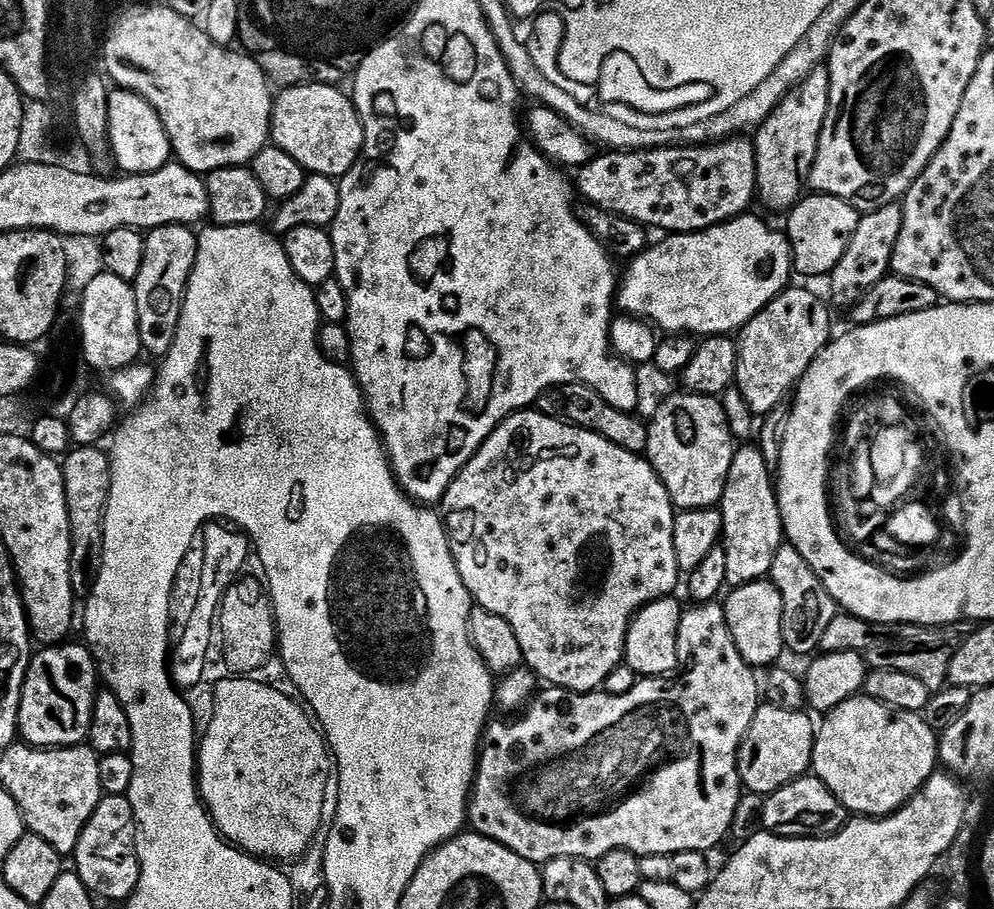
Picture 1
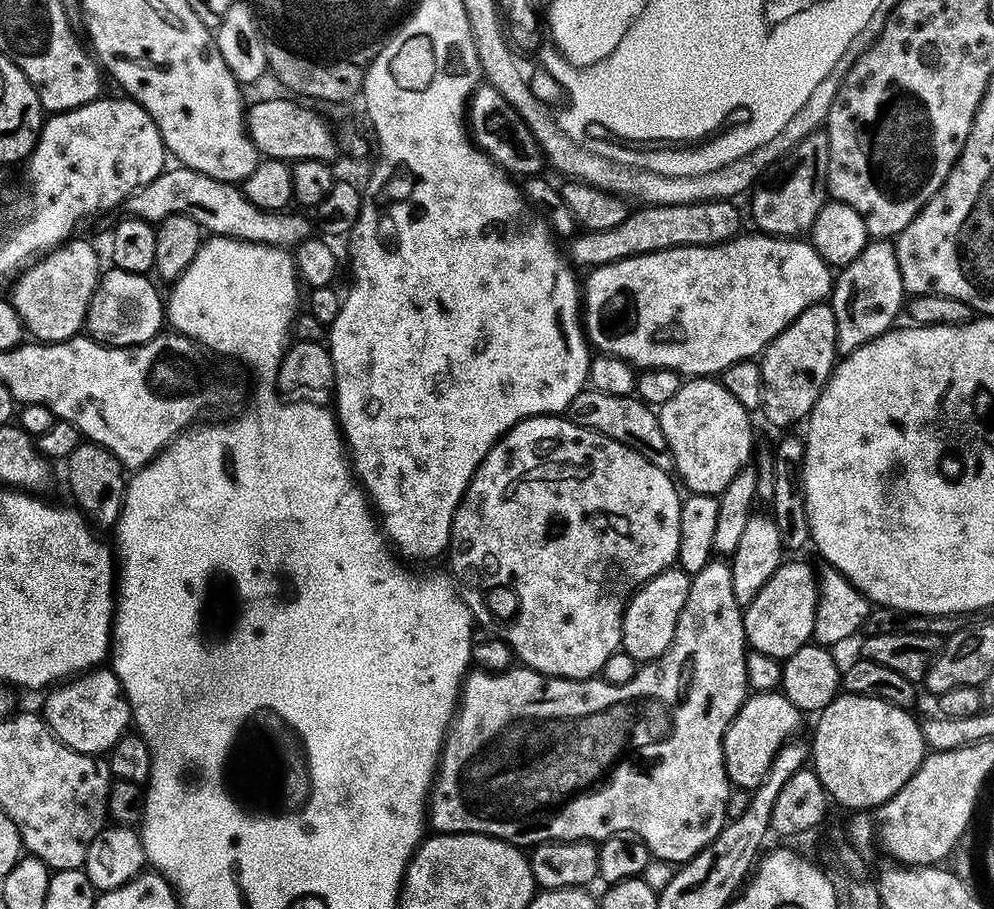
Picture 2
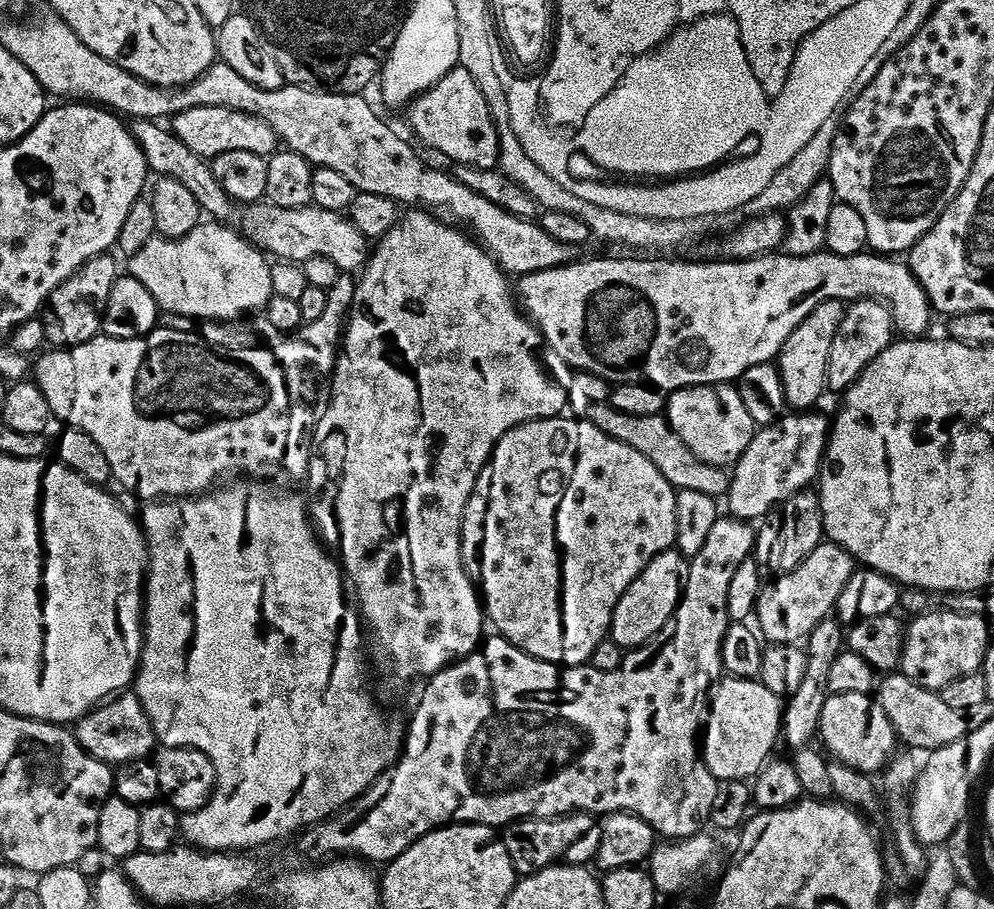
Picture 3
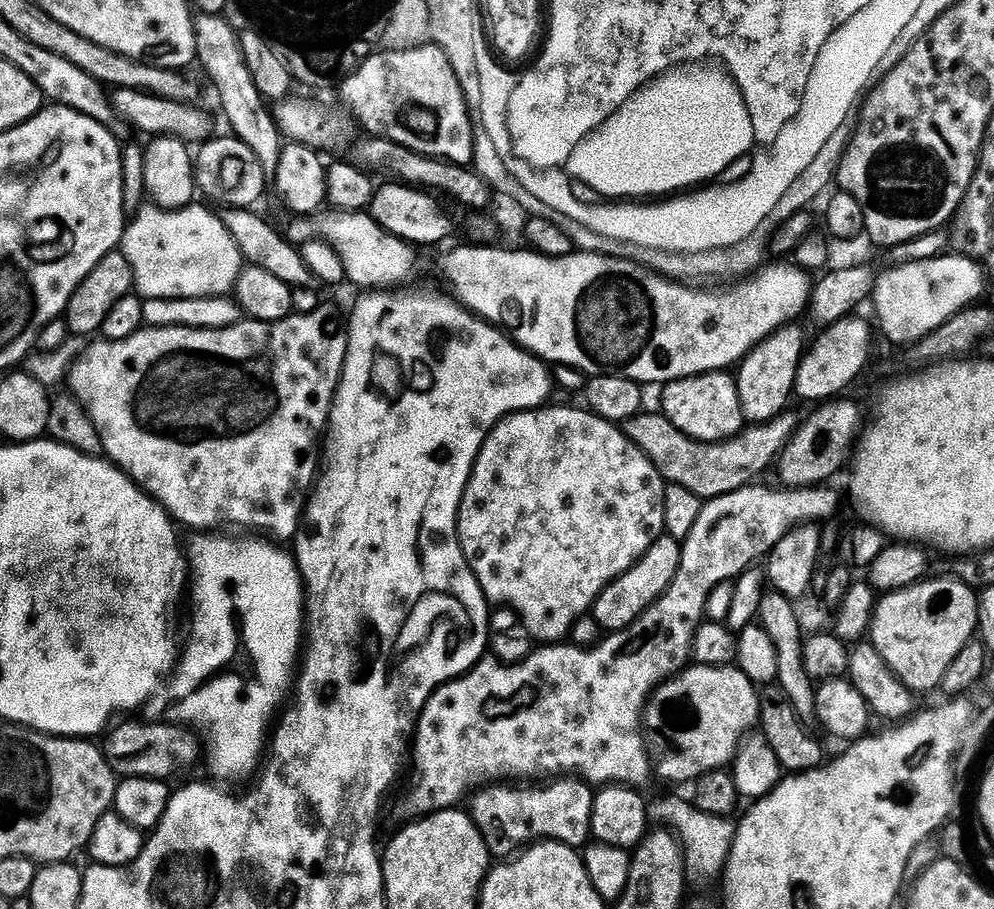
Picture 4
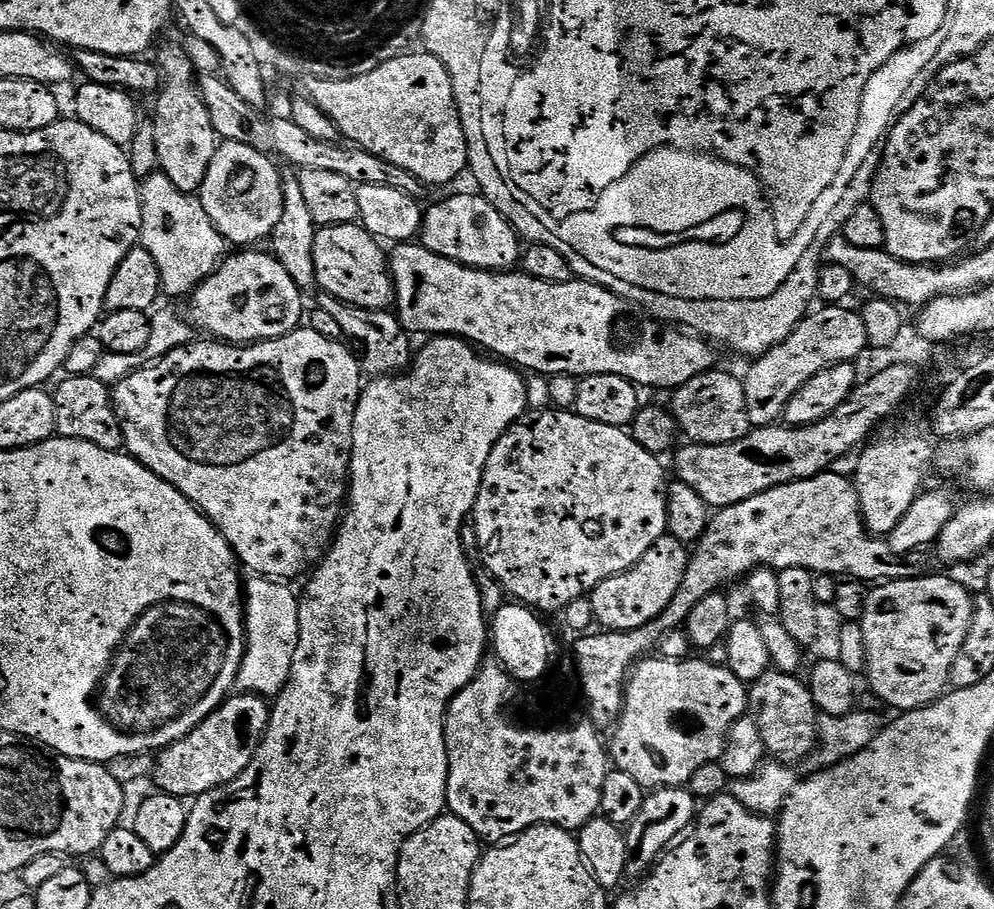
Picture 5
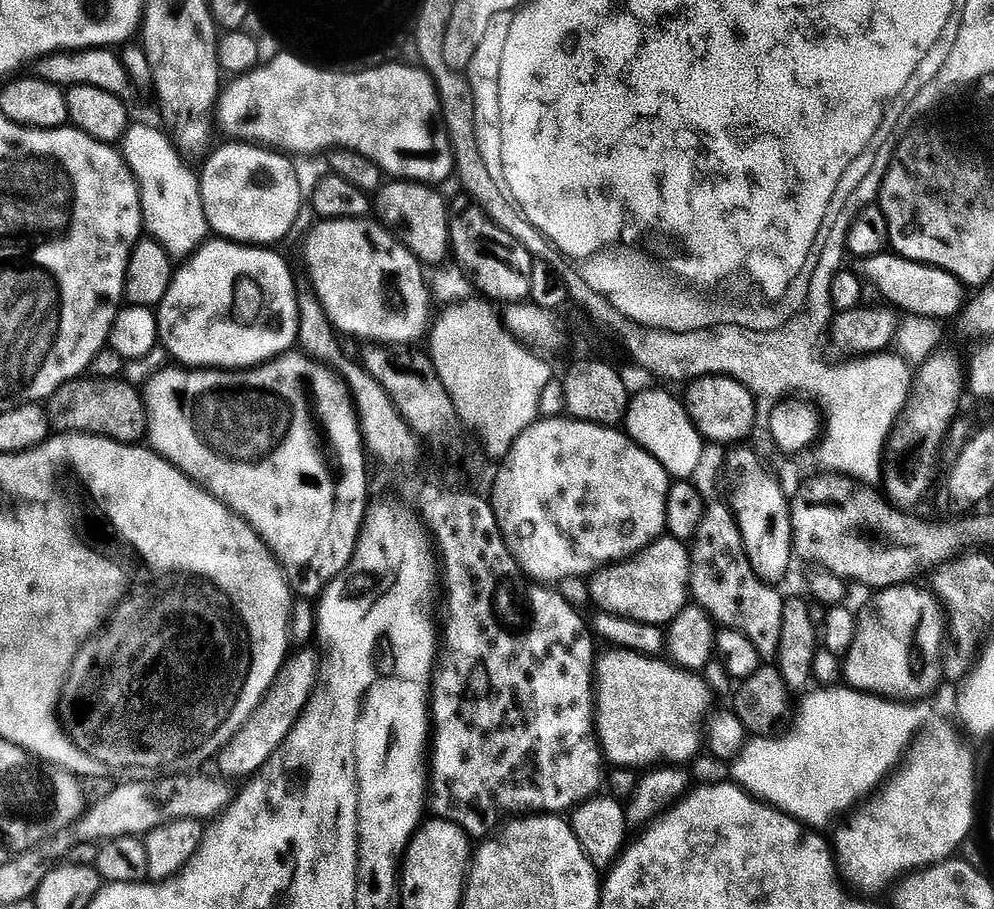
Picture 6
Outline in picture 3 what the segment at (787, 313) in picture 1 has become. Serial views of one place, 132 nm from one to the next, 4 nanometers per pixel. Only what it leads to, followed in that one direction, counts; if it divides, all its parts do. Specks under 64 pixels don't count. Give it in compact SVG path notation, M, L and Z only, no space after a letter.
M827 300L822 302L806 319L790 334L786 346L778 357L780 377L784 383L784 393L788 399L787 407L792 410L812 410L817 406L820 395L826 392L826 366L830 362L830 348L834 346L834 338L838 328L842 326L842 318L846 315L846 304L843 300Z

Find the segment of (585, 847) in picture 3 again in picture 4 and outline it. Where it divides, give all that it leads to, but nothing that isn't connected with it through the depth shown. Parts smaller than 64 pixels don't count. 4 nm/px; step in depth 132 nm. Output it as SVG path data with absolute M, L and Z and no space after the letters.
M556 778L543 786L513 786L501 782L479 789L471 797L470 815L492 850L502 847L504 840L520 845L556 840L579 849L587 845L592 836L593 799L593 789L579 778Z

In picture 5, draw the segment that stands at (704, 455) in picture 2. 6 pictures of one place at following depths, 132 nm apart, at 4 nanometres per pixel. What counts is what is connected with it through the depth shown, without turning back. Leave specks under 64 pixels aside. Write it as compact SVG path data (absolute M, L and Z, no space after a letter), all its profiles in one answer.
M709 370L700 376L690 378L681 388L675 389L671 393L672 405L670 411L676 418L676 422L681 433L688 435L687 439L693 444L732 444L738 438L742 438L750 431L748 423L748 403L744 393L744 381L738 375L731 376L728 372L716 372Z

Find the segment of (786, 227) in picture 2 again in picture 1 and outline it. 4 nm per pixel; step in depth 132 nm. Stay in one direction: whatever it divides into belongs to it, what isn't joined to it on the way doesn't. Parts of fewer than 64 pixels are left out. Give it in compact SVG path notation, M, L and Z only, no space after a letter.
M817 68L799 87L799 94L792 90L779 101L774 112L754 135L756 150L756 181L759 201L774 211L789 213L803 199L804 186L809 183L817 158L824 124L831 113L828 73Z

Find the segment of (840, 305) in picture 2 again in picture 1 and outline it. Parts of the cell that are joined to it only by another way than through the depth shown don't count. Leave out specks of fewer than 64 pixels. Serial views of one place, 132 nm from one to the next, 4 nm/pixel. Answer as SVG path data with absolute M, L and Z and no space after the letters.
M894 203L887 204L882 212L883 214L872 210L861 217L851 246L830 274L832 296L844 308L849 307L848 309L851 309L859 304L876 284L882 282L885 276L889 275L892 255L898 246L898 238L904 229L904 209L899 203Z

